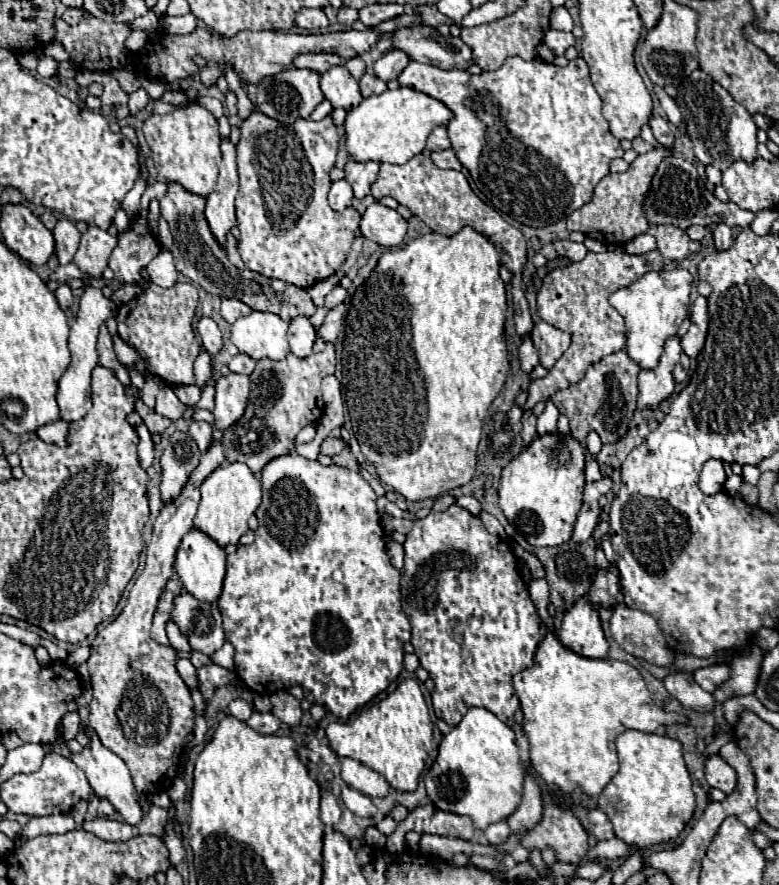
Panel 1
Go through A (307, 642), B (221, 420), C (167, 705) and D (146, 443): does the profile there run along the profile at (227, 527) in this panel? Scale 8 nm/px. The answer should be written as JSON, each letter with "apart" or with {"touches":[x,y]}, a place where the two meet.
{"A":{"touches":[261,493]},"B":"apart","C":{"touches":[200,491]},"D":"apart"}

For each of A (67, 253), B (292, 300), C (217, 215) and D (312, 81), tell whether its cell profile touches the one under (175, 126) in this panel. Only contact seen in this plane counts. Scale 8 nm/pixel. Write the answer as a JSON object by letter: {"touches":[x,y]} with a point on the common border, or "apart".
{"A":"apart","B":{"touches":[186,188]},"C":{"touches":[218,169]},"D":"apart"}

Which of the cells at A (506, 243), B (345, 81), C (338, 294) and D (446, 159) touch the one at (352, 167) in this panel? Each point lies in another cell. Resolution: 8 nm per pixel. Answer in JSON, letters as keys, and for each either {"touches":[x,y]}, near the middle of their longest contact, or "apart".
{"A":{"touches":[375,180]},"B":"apart","C":"apart","D":"apart"}

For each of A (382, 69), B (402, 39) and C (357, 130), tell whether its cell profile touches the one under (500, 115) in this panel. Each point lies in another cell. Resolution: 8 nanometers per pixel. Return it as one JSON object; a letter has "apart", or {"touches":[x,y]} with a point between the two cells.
{"A":{"touches":[402,69]},"B":{"touches":[438,66]},"C":{"touches":[434,98]}}

